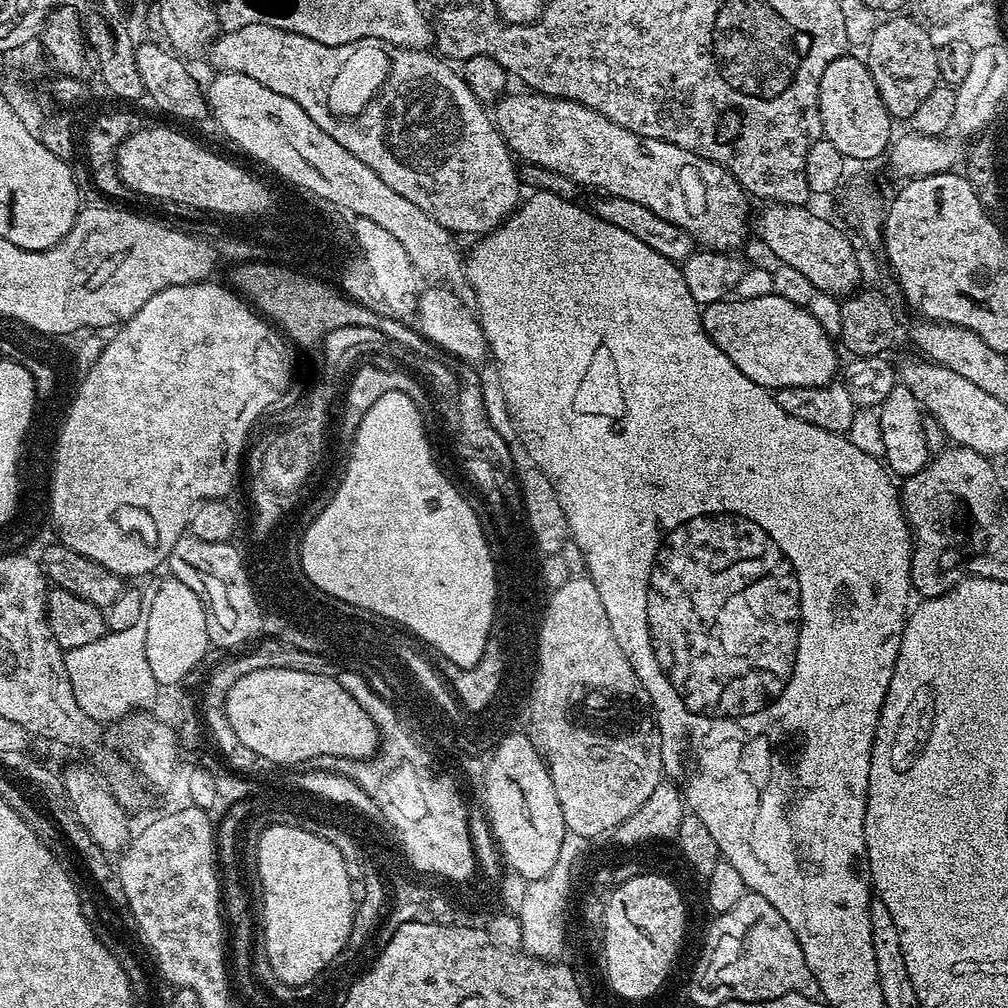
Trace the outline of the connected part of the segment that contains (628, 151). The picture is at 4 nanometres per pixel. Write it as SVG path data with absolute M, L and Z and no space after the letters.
M519 90L514 94L507 93L502 96L500 100L495 103L492 112L493 121L500 132L500 136L503 137L505 144L510 152L524 159L525 163L540 165L543 168L554 170L556 173L562 174L568 180L572 181L575 185L590 186L592 188L598 188L601 193L610 196L616 196L620 198L627 198L632 202L641 203L646 209L651 210L658 217L663 218L666 222L671 222L674 226L678 226L680 229L686 230L688 234L692 236L692 239L698 243L701 247L708 249L709 251L720 251L723 253L735 251L746 238L746 230L744 227L749 227L750 216L748 220L748 203L750 203L747 192L739 182L730 174L721 164L710 162L709 159L702 158L698 154L693 154L688 150L683 150L680 146L674 146L673 143L662 142L661 139L646 138L634 134L633 131L628 131L622 126L618 126L617 123L612 123L610 119L605 115L598 114L596 110L592 110L588 106L584 106L581 103L574 102L570 99L558 99L553 96L542 95L540 92L534 92L531 90Z

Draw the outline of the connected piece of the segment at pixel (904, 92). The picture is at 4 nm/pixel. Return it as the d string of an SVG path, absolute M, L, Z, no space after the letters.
M892 14L881 19L884 21L873 30L872 37L868 40L868 56L866 55L870 78L874 78L874 86L878 86L878 94L882 94L882 106L886 106L886 110L896 122L911 121L914 110L918 110L918 106L930 95L930 90L934 90L936 85L941 83L936 57L937 41L932 41L931 34L923 28L925 25L919 19L911 20L904 15L908 14Z

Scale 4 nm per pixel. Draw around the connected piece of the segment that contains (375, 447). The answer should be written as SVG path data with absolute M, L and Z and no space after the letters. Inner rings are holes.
M401 392L382 394L382 398L378 398L378 402L370 406L370 410L366 410L359 428L354 433L356 441L352 444L352 457L349 458L348 464L346 463L328 504L316 517L307 521L305 528L308 529L303 530L300 537L300 564L310 582L321 591L336 592L343 600L356 600L357 606L366 606L383 616L396 616L396 620L403 624L412 624L412 629L419 632L421 641L425 645L429 644L433 653L444 656L459 668L473 668L486 650L488 635L492 632L492 619L496 616L496 564L489 548L489 537L484 537L484 528L480 525L475 510L468 505L467 498L440 473L440 468L432 457L428 437L430 436L425 429L422 414L410 396Z

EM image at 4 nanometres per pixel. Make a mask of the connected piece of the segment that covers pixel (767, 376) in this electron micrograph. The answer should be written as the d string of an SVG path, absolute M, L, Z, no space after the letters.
M775 295L766 298L725 298L703 305L706 334L758 386L769 390L790 386L822 386L837 379L836 348L833 337L818 326L807 307Z

